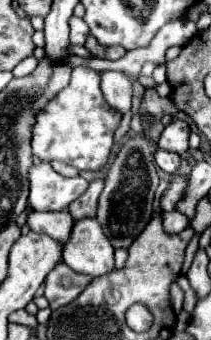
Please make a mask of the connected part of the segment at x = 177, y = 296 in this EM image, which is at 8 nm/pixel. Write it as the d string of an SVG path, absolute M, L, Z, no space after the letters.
M176 281L171 284L170 296L172 308L175 314L178 315L183 308L184 292Z

